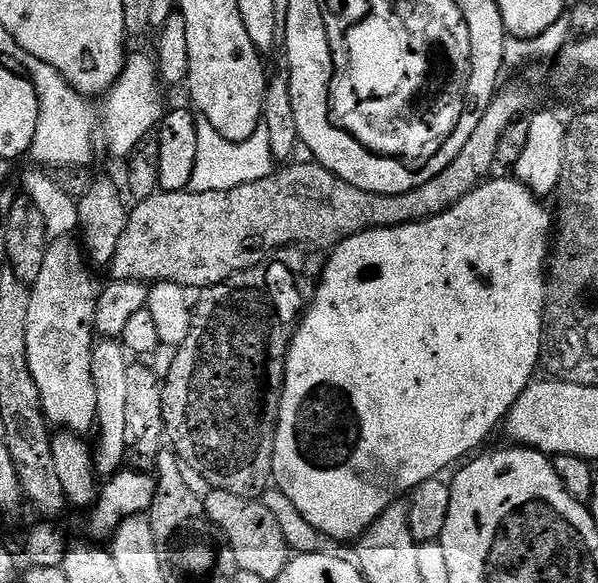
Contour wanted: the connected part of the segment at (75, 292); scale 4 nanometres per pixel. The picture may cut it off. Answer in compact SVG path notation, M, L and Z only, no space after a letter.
M73 238L53 240L47 246L40 277L36 277L30 287L28 301L28 369L32 369L32 381L36 381L36 389L40 389L42 414L46 416L47 424L75 433L93 432L98 422L92 357L96 346L96 316L100 291L97 286L94 288L94 279L90 276L89 269L91 270L83 248Z

